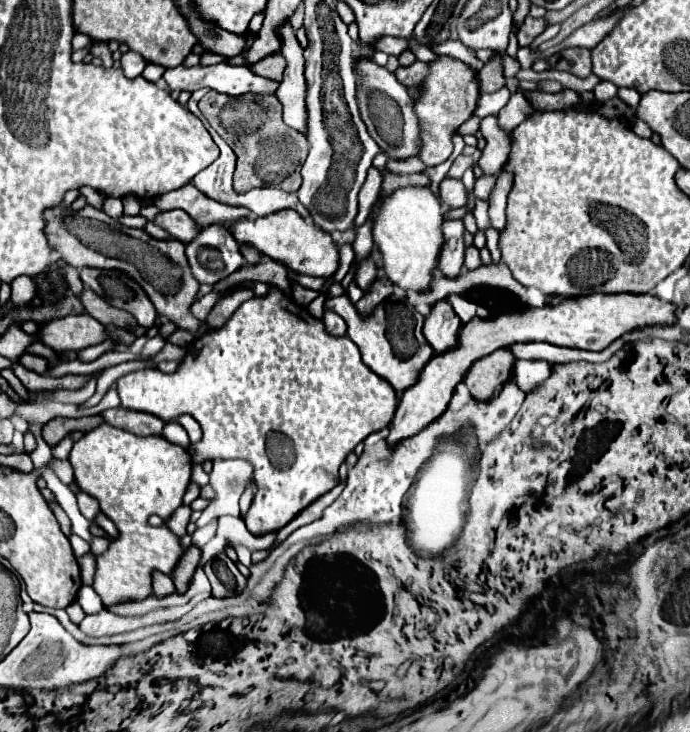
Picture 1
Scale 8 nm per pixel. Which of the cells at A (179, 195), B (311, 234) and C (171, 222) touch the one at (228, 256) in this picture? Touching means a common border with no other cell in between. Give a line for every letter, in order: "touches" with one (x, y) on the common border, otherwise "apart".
A: touches (212, 224)
B: touches (233, 237)
C: touches (196, 237)

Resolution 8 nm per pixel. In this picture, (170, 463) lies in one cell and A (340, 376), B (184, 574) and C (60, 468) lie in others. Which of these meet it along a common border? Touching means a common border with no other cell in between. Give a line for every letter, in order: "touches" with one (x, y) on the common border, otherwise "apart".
A: touches (190, 456)
B: touches (177, 562)
C: touches (70, 465)

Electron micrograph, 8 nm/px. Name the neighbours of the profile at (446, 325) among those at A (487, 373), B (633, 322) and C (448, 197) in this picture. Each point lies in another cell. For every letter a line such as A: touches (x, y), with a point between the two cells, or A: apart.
A: apart
B: touches (452, 349)
C: apart

